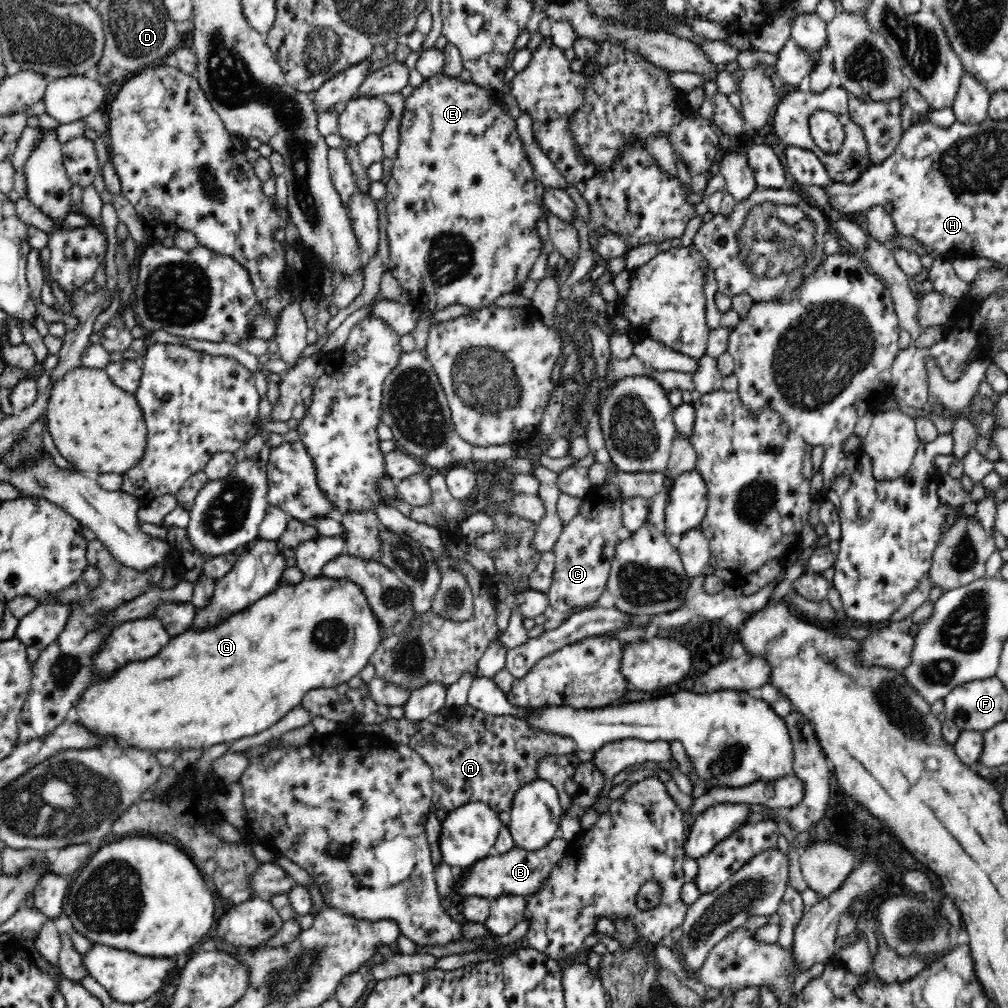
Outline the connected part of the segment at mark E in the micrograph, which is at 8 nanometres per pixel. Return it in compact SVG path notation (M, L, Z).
M444 73L424 79L424 82L414 89L409 97L405 98L405 111L400 123L398 156L393 162L390 179L386 183L386 194L382 194L386 199L386 232L389 247L387 268L392 272L400 288L402 287L405 292L411 294L413 300L422 302L422 306L426 306L432 312L444 310L452 304L478 310L494 304L495 300L503 294L518 292L542 250L542 241L536 229L536 222L538 218L546 214L547 208L542 202L545 186L534 175L534 169L516 133L516 121L504 113L502 104L496 104L496 102L490 104L492 99L484 89L472 81L462 82L459 77L450 78Z

